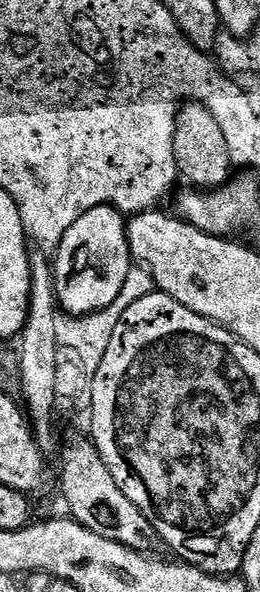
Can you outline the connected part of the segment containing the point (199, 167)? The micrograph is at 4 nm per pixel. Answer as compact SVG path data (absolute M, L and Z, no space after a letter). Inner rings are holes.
M188 100L181 105L174 128L174 160L176 173L184 178L189 187L201 190L214 190L224 186L234 174L234 163L230 156L230 148L226 144L226 136L222 132L218 120L214 120L214 112L206 108L203 102Z

